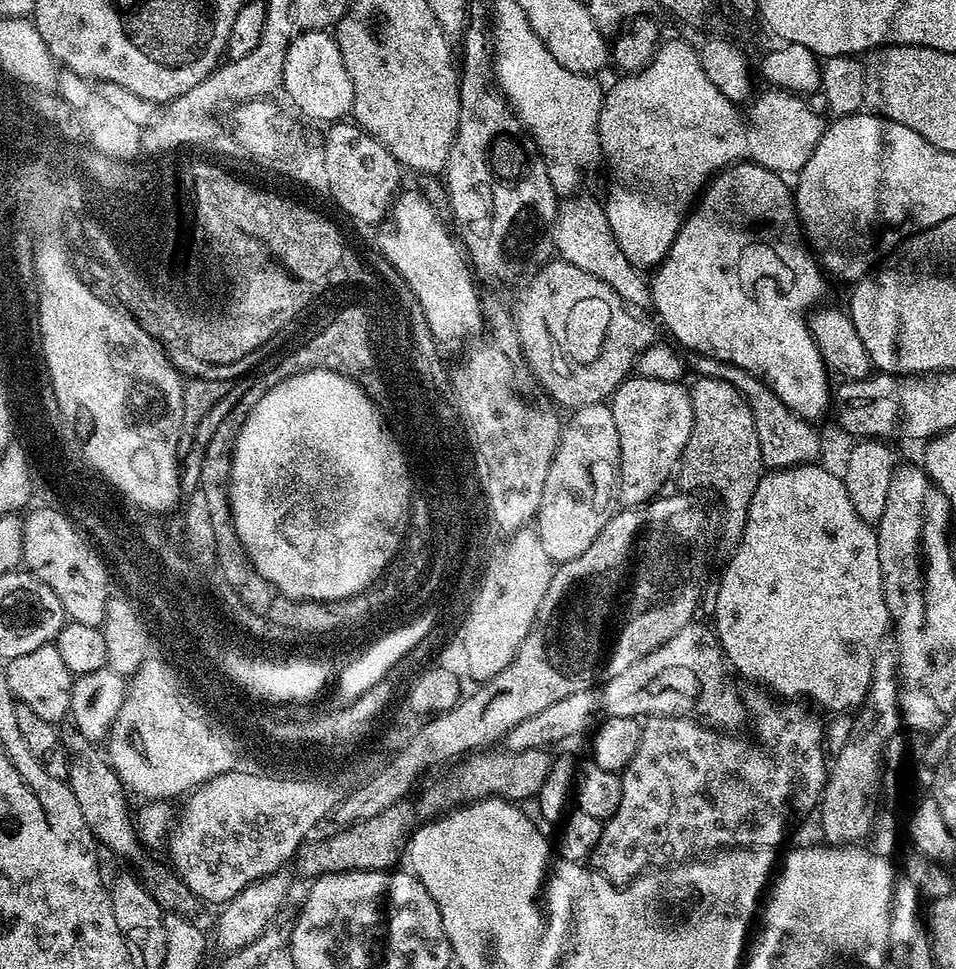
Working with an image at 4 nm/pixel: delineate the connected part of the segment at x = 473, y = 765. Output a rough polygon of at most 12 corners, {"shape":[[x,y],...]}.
{"shape":[[548,748],[477,750],[421,794],[424,818],[500,796],[531,801]]}

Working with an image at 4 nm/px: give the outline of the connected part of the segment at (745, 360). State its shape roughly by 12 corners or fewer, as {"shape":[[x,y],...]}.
{"shape":[[712,177],[651,307],[672,340],[830,408],[830,280],[785,177]]}

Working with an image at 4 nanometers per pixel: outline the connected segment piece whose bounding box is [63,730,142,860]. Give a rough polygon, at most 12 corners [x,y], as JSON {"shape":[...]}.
{"shape":[[63,733],[68,789],[101,849],[142,851],[133,809],[107,755]]}

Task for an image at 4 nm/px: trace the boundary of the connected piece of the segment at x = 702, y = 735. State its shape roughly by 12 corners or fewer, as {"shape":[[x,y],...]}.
{"shape":[[745,691],[761,748],[643,721],[591,867],[779,849],[830,771],[807,703]]}

